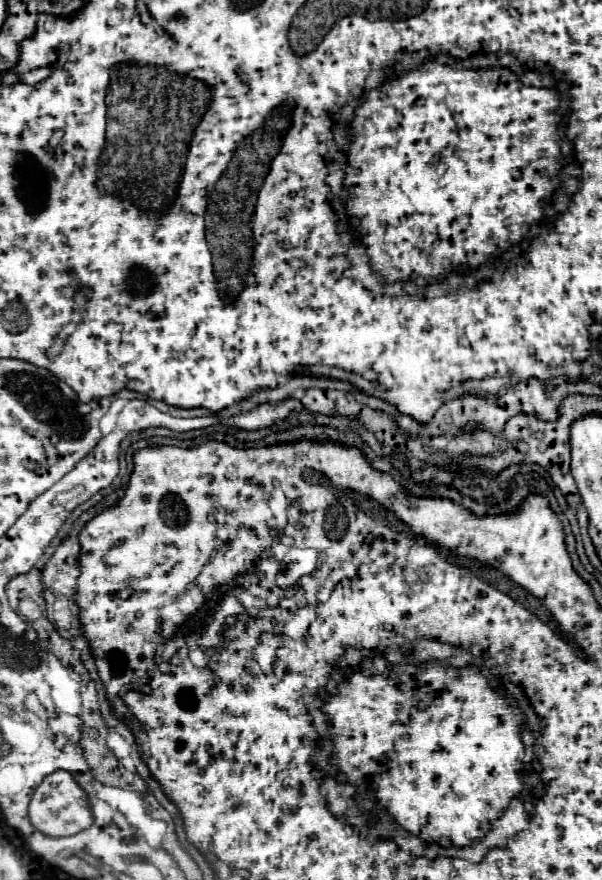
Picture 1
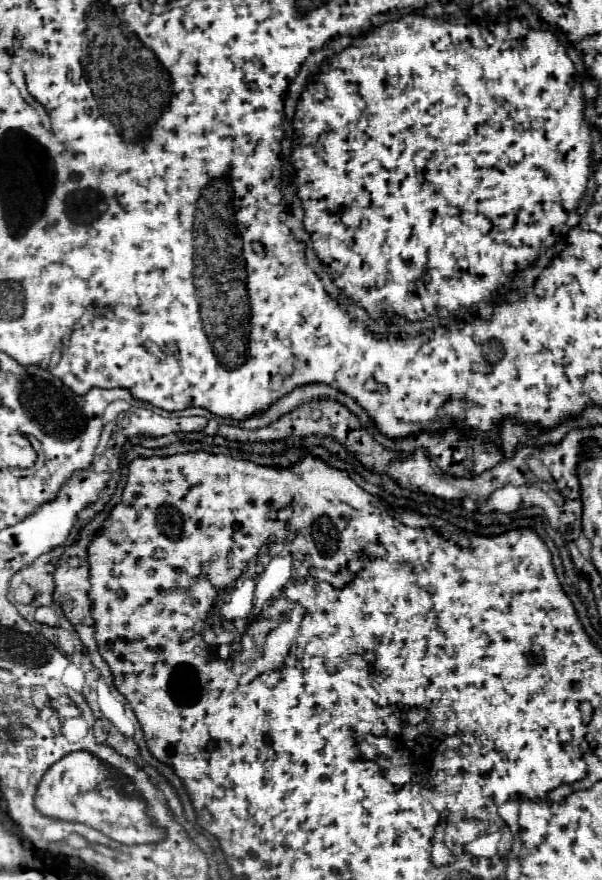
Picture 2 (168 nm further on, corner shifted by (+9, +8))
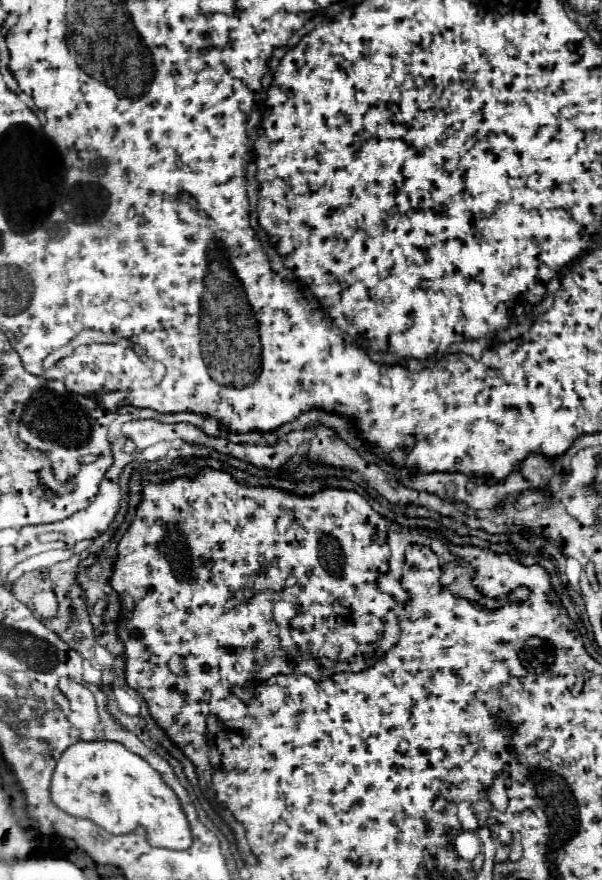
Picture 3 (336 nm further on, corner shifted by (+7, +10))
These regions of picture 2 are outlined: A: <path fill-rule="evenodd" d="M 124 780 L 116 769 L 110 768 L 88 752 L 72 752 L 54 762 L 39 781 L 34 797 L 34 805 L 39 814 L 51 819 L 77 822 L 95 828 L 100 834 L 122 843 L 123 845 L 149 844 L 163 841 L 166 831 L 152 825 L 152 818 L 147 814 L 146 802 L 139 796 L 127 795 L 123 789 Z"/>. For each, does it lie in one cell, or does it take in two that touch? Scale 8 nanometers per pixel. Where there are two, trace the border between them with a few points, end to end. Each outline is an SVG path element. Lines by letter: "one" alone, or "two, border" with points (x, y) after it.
A: one

